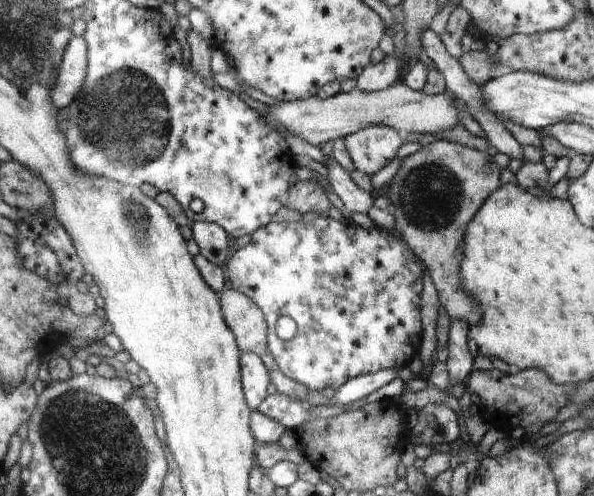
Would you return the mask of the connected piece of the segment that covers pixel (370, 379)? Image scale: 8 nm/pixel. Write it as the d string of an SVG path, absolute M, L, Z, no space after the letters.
M386 369L377 373L358 375L357 378L350 379L345 385L338 387L337 391L335 390L335 395L330 399L329 406L333 406L335 403L337 406L344 406L362 397L367 397L369 393L373 393L379 387L387 385L398 377L397 372L396 369Z

